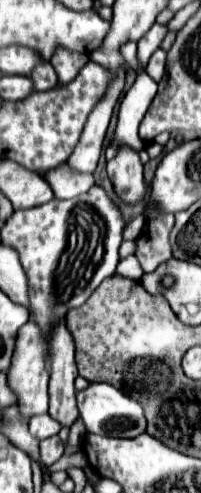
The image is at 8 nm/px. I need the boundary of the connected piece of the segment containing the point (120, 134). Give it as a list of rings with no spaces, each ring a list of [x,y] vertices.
[[[142,70],[136,76],[136,82],[126,92],[126,96],[120,104],[114,138],[112,138],[110,145],[105,148],[107,161],[112,160],[120,152],[122,146],[132,148],[134,152],[140,152],[144,148],[144,142],[138,136],[138,126],[140,126],[154,96],[156,96],[156,82]]]

